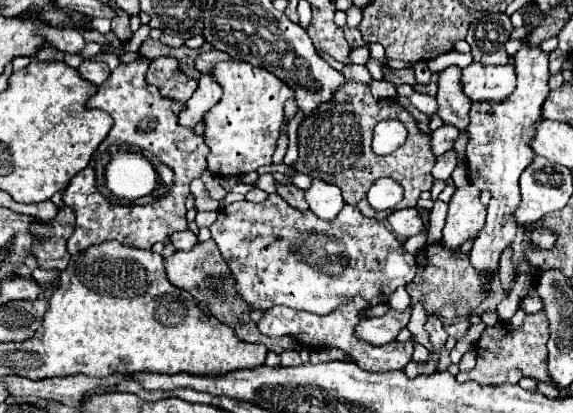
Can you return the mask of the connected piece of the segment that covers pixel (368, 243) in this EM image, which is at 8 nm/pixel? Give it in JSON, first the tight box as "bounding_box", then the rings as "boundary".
{"bounding_box":[209,194,417,314],"boundary":[[[269,194],[261,204],[251,204],[247,200],[229,204],[219,210],[209,230],[235,278],[237,296],[243,298],[251,310],[267,310],[283,304],[311,314],[329,314],[357,294],[367,298],[371,306],[377,306],[387,302],[399,286],[409,284],[417,272],[415,256],[403,248],[383,222],[365,218],[355,206],[347,204],[333,222],[321,222],[313,212],[301,212],[289,206],[279,194]]]}

